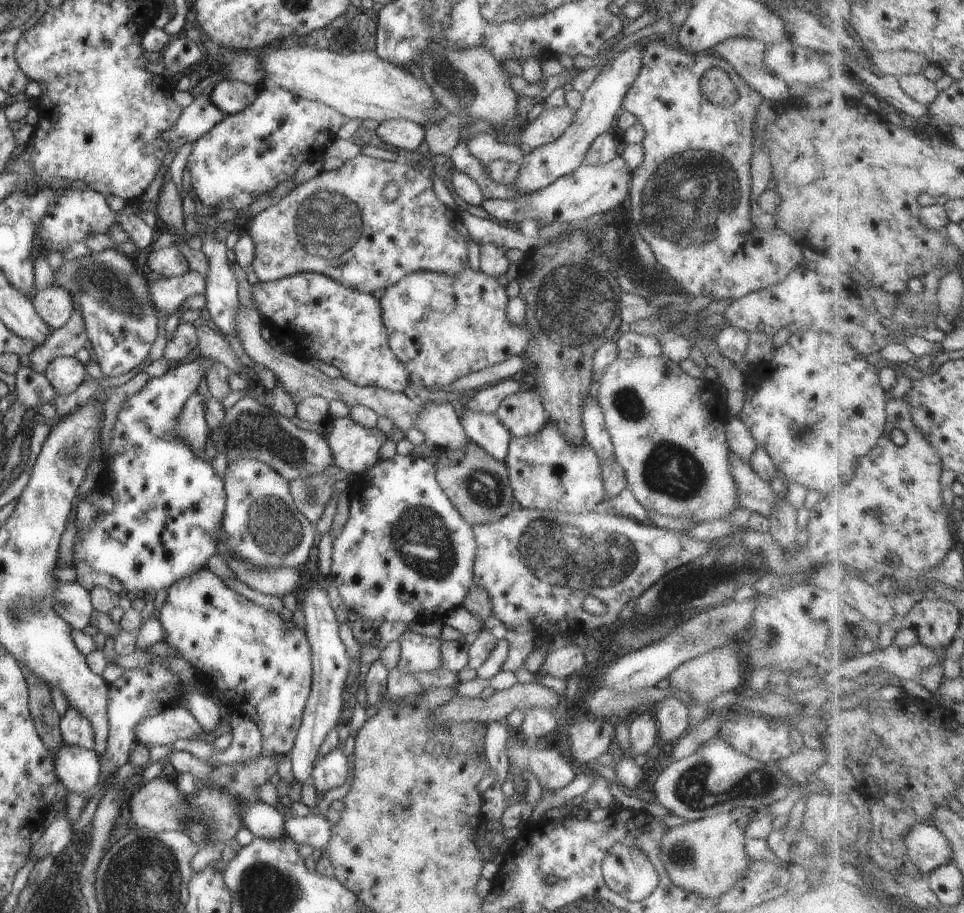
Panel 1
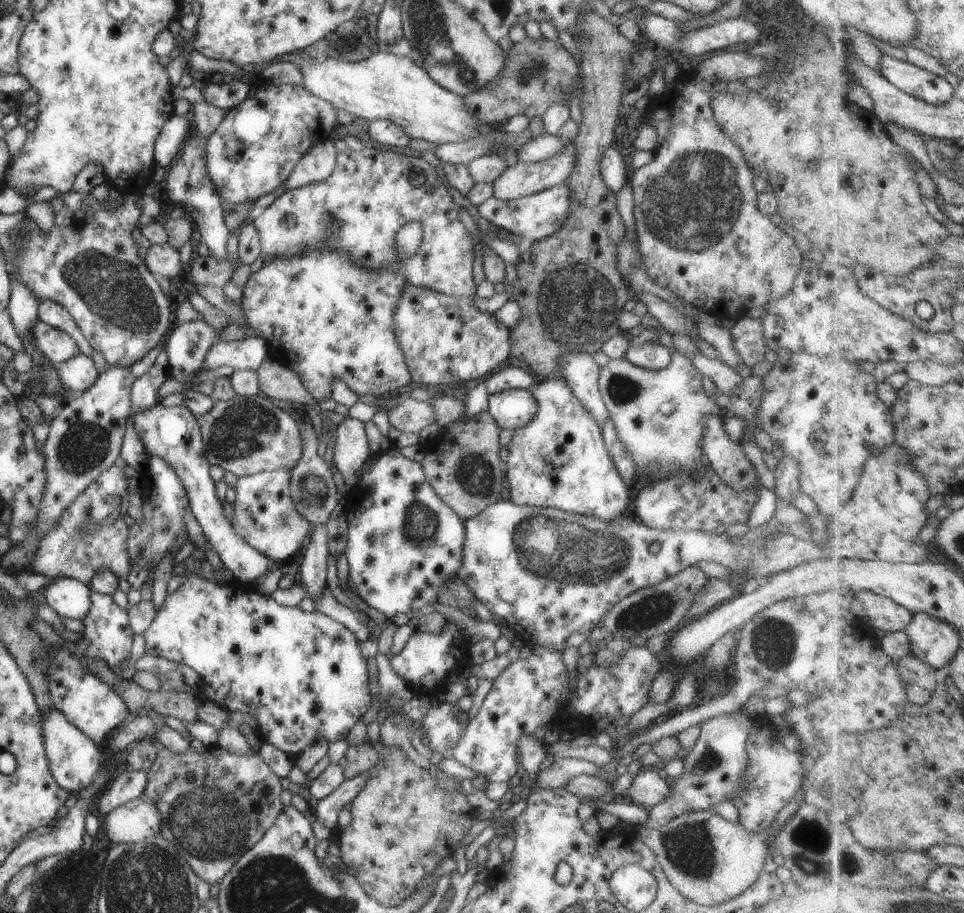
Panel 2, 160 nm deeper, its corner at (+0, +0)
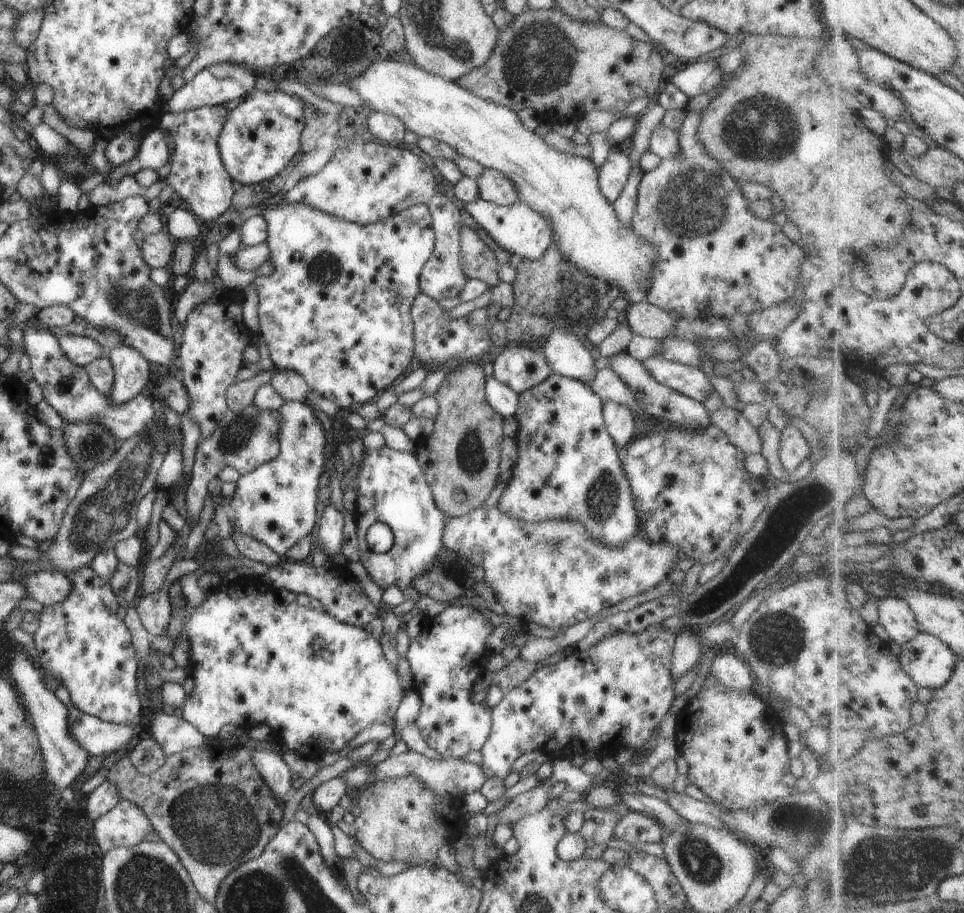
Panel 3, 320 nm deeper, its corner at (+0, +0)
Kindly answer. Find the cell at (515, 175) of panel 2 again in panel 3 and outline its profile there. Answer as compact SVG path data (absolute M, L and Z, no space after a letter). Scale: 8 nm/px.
M483 169L475 180L480 199L496 205L510 205L517 200L514 184L502 172Z

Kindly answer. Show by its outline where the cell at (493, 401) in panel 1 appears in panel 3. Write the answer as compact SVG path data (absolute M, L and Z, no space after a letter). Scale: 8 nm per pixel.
M509 345L493 361L492 375L518 395L552 373L541 346Z

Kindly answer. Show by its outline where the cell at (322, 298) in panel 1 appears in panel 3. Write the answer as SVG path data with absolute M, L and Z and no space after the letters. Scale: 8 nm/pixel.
M281 200L269 206L262 204L260 215L266 222L267 238L265 242L270 252L268 260L275 266L275 270L268 276L261 275L255 278L251 283L257 288L259 300L257 306L259 327L256 334L268 344L268 353L272 363L279 369L298 372L307 383L309 391L335 402L340 408L360 406L375 399L383 390L389 389L392 384L398 382L414 366L413 323L410 317L410 306L417 293L420 292L420 270L429 258L434 245L432 218L427 205L419 203L388 216L386 219L364 225L328 215L310 207L307 203L290 203Z

